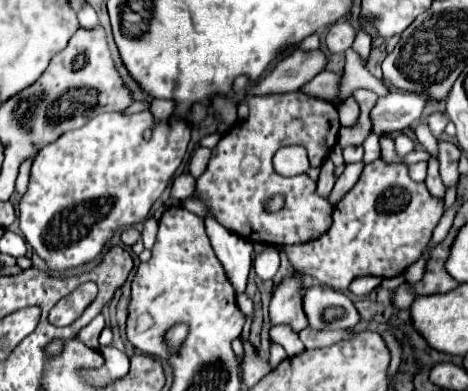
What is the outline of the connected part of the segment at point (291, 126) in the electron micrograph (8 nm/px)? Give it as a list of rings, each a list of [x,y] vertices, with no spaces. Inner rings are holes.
[[[301,91],[251,97],[247,101],[247,119],[233,125],[213,149],[211,161],[205,173],[197,179],[197,189],[205,205],[209,205],[215,217],[237,231],[241,237],[253,237],[265,245],[299,245],[321,237],[331,227],[333,207],[319,197],[315,181],[307,173],[297,177],[281,177],[275,173],[271,159],[277,149],[285,145],[301,145],[309,153],[311,167],[319,167],[323,157],[337,143],[339,113],[337,107],[323,99],[313,99]],[[273,195],[285,195],[285,207],[279,213],[267,213],[263,203]]]

